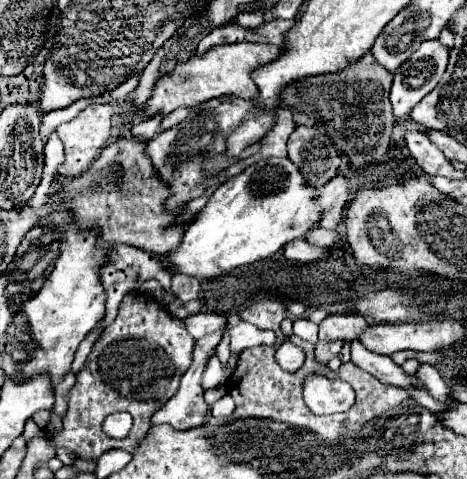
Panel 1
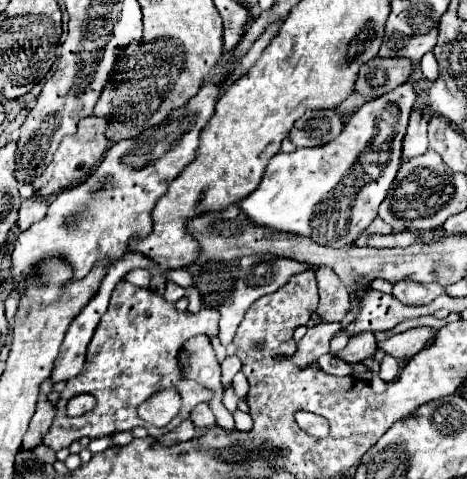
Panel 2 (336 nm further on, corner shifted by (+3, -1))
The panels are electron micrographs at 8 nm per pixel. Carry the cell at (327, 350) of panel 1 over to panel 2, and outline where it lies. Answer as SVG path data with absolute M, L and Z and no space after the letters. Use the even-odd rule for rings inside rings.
M317 269L319 281L319 309L317 315L325 323L341 323L349 311L349 293L331 269Z

